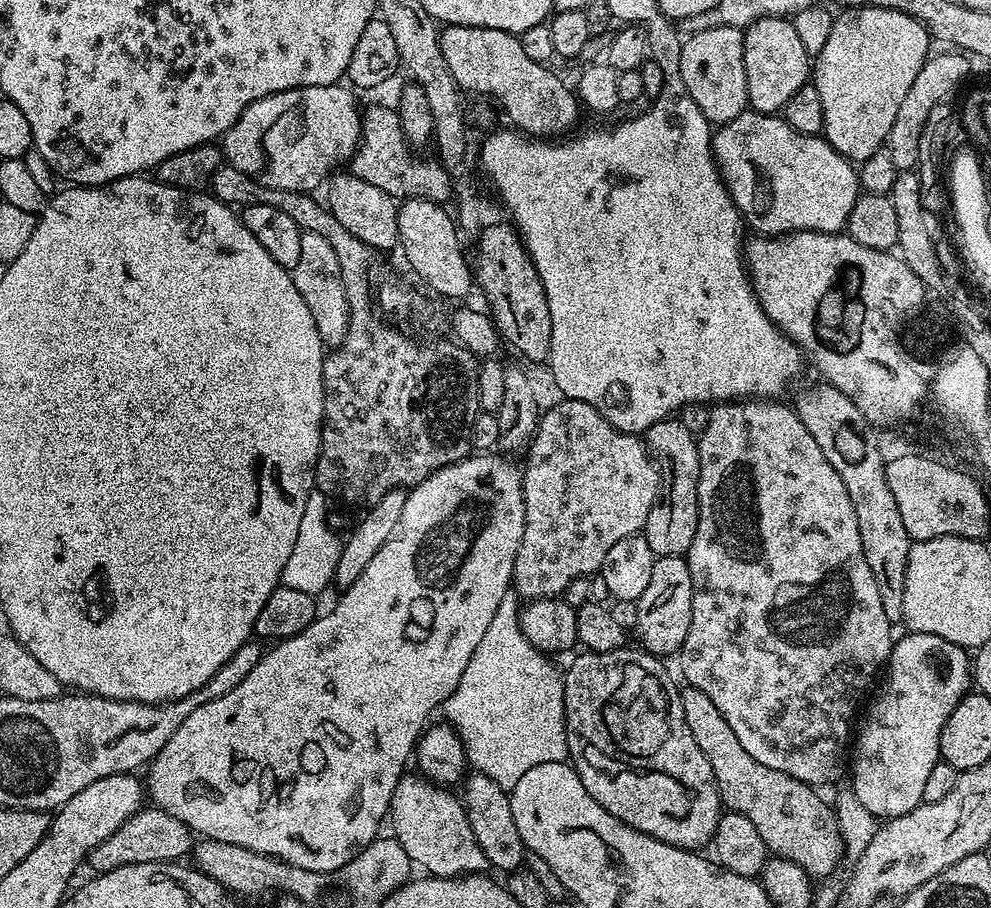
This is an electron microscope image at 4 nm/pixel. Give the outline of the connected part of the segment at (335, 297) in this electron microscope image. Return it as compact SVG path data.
M301 231L298 258L290 271L294 286L298 286L298 294L302 294L306 306L310 306L310 314L314 314L320 339L328 346L340 345L348 333L348 299L334 246L330 246L322 234Z

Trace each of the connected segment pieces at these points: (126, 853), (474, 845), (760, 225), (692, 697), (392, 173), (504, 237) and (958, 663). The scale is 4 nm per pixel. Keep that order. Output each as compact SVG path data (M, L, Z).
M155 806L141 807L106 842L98 842L94 850L89 854L86 864L92 867L93 873L109 872L118 870L122 866L134 866L142 862L158 862L159 864L170 864L180 862L191 853L194 843L194 833L181 820L166 814Z
M405 774L401 776L398 786L392 795L392 807L390 809L391 831L396 840L402 842L402 850L410 854L413 865L429 876L470 876L484 874L489 871L490 865L486 854L482 854L482 846L478 846L478 838L474 838L474 830L470 830L470 818L464 809L464 801L455 791L439 784L433 784L423 775Z
M745 110L730 123L719 125L712 138L712 154L716 157L716 167L720 170L720 178L728 187L728 193L732 195L736 209L744 217L747 227L753 233L762 236L787 236L790 232L840 232L847 225L850 214L856 205L856 199L862 195L858 168L853 161L846 159L838 150L834 150L834 146L830 146L830 142L825 140L823 135L807 136L805 132L791 128L787 120L776 114Z
M685 687L680 697L686 726L694 734L698 750L706 754L710 770L714 770L721 805L727 811L746 814L758 834L762 834L762 842L766 842L773 857L797 863L812 878L830 875L846 856L833 805L820 800L816 793L819 791L813 785L782 774L782 770L770 770L770 766L762 766L762 762L750 758L750 754L742 750L742 742L734 738L734 730L730 730L726 718L722 718L718 706L714 706L702 690Z
M376 104L373 108L363 109L360 145L356 147L350 161L353 176L362 178L362 182L378 186L378 190L386 190L386 194L400 202L429 200L435 204L444 204L452 196L452 180L443 165L435 159L423 160L420 156L423 155L417 154L408 143L402 130L399 111L395 107L387 108L384 104Z
M494 222L475 241L474 280L484 291L487 311L496 323L503 343L509 344L520 356L543 365L550 354L550 306L546 290L538 278L538 270L532 265L524 241L511 223Z
M909 631L907 635L893 643L886 665L886 680L861 728L859 725L857 729L850 760L851 791L878 820L901 816L924 803L922 790L926 787L930 770L941 763L942 726L946 726L946 718L950 718L954 706L958 706L958 702L974 684L974 664L965 649L959 648L954 642L946 642L946 638L938 638L938 634Z

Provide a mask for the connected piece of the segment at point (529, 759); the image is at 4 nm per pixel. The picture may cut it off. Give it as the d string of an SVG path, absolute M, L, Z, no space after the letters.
M509 586L506 594L502 594L502 603L490 627L482 634L482 642L478 642L474 654L470 654L470 666L466 666L462 678L458 678L458 686L454 686L454 694L450 694L442 706L443 719L460 735L467 763L506 790L513 788L526 770L534 770L534 766L542 766L542 762L569 759L564 729L564 678L561 669L556 669L548 661L551 659L522 634L521 607L522 597L515 587Z

